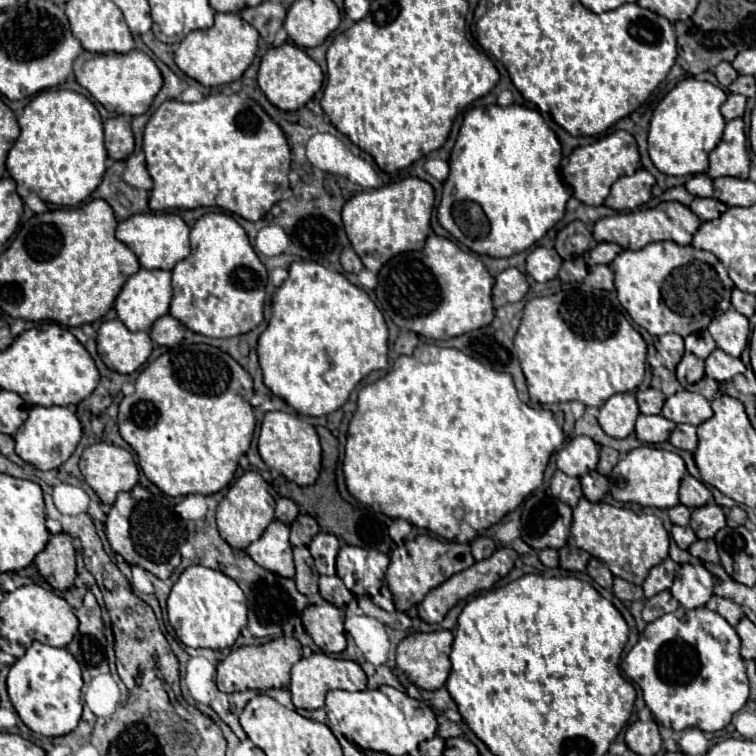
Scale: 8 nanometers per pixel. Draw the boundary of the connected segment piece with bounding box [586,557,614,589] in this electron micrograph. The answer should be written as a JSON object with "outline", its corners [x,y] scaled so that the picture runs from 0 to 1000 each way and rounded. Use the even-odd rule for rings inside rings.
{"outline":[[[780,739],[780,745],[778,745],[778,761],[794,774],[794,776],[799,776],[799,779],[810,779],[810,769],[812,769],[812,761],[807,758],[807,753],[802,750],[802,745],[796,745],[794,739]]]}

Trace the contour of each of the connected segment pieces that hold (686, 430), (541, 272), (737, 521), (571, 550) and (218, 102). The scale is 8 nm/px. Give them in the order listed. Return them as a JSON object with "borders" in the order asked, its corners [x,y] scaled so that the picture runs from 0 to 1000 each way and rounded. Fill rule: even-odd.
{"borders":[[[[894,562],[894,567],[889,570],[886,575],[886,586],[894,591],[894,594],[905,594],[905,597],[918,597],[921,594],[921,586],[923,586],[923,578],[921,578],[921,565],[918,562]]],[[[709,327],[696,340],[696,361],[704,364],[714,374],[733,369],[738,364],[741,351],[743,351],[741,337],[728,332],[728,329],[722,329],[722,327]]],[[[971,668],[971,671],[963,676],[960,687],[963,687],[963,694],[966,694],[966,697],[976,697],[976,694],[987,692],[987,679],[984,679],[984,673],[981,673],[981,671]]],[[[749,721],[741,729],[741,750],[751,753],[751,755],[772,755],[775,745],[780,739],[780,734],[759,721]]],[[[286,123],[262,136],[217,134],[190,171],[188,197],[204,239],[196,266],[201,279],[294,274],[341,292],[381,253],[381,187],[349,144],[320,123]]]]}

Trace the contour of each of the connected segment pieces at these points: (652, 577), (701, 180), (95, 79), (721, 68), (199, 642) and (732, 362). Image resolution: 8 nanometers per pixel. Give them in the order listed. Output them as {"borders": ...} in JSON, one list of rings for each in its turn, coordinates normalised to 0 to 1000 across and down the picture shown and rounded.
{"borders":[[[[878,739],[870,750],[862,750],[852,774],[849,774],[852,787],[865,790],[868,784],[873,784],[878,779],[886,779],[889,769],[892,769],[894,749],[896,746],[889,739]]],[[[923,229],[910,237],[907,250],[910,250],[910,255],[915,255],[921,261],[942,261],[944,247],[942,247],[942,237],[934,229]]],[[[111,67],[98,81],[101,107],[132,136],[153,152],[188,152],[214,115],[214,99],[206,83],[188,67],[169,70],[116,70]]],[[[955,81],[955,83],[944,91],[944,99],[947,99],[947,104],[950,104],[950,110],[952,110],[955,115],[963,115],[963,112],[976,102],[976,97],[971,94],[971,89],[968,89],[966,83],[960,83],[960,81]]],[[[254,747],[241,755],[222,787],[222,821],[249,856],[299,858],[310,853],[325,827],[325,790],[312,769],[294,755]]],[[[944,462],[934,475],[934,499],[955,507],[968,504],[974,493],[984,493],[987,485],[979,475],[960,470],[955,462]]]]}

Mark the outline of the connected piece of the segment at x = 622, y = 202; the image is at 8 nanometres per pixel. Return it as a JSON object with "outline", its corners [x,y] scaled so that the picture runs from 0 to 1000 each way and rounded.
{"outline":[[[844,224],[833,234],[825,231],[810,245],[799,271],[815,279],[836,279],[860,263],[860,250],[865,242],[865,234],[854,224]]]}

